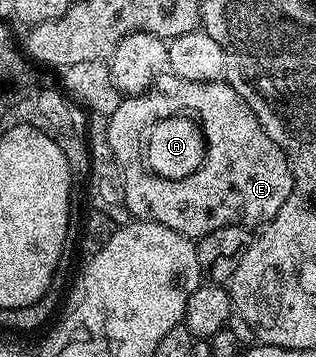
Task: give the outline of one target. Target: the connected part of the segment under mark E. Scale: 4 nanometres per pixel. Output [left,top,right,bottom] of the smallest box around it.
[107,74,294,238]

